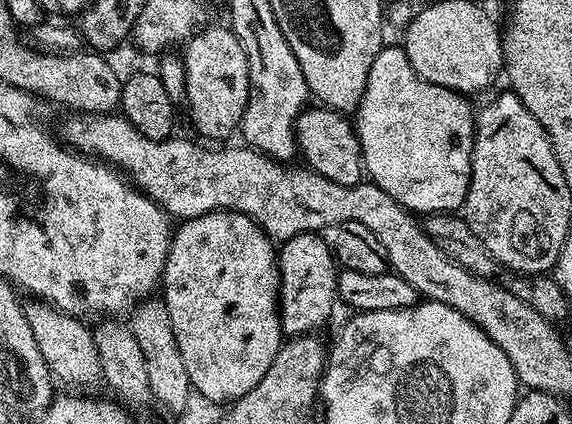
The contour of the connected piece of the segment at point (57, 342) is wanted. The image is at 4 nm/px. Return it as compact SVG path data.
M30 302L34 304L26 304L25 311L28 318L28 325L32 326L33 337L36 338L36 343L40 348L40 353L44 356L44 361L50 368L50 375L60 385L67 384L67 389L82 390L78 388L94 388L97 384L103 383L102 379L102 363L100 362L100 354L98 353L98 341L95 333L89 332L84 325L81 324L81 319L75 318L70 314L63 314L59 309L45 302Z

